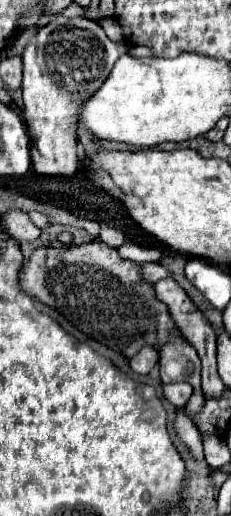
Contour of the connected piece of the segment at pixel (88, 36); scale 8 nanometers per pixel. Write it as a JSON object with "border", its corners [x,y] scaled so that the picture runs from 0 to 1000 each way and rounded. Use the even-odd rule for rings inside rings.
{"border":[[[238,31],[212,47],[160,58],[160,66],[117,81],[100,112],[100,198],[108,198],[108,236],[134,264],[134,310],[160,337],[203,341],[316,341],[333,310],[333,267],[307,256],[307,225],[342,194],[377,194],[463,140],[481,140],[498,116],[541,105],[541,85],[481,81],[446,54],[359,31],[281,35]]]}

